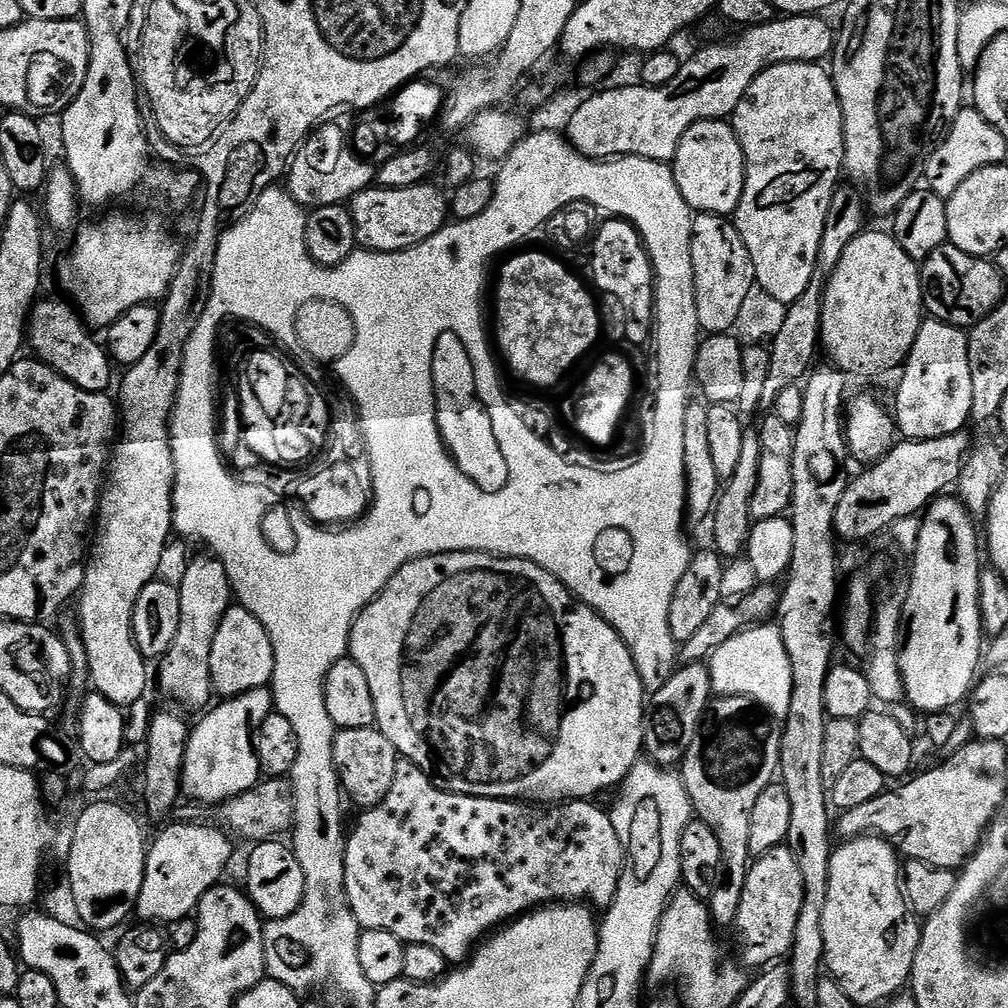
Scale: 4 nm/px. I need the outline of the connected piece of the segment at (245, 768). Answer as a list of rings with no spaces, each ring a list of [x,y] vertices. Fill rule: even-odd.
[[[268,686],[246,690],[241,696],[224,698],[219,702],[220,705],[217,703],[211,710],[205,711],[201,715],[205,716],[189,731],[184,769],[180,775],[183,795],[209,806],[234,798],[260,783],[262,773],[252,745],[252,733],[262,718],[274,710],[272,689]]]

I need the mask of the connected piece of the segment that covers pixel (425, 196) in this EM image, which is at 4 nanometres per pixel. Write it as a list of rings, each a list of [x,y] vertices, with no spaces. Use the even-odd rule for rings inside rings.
[[[432,182],[406,186],[405,188],[362,189],[350,201],[350,211],[356,243],[369,252],[401,252],[415,244],[426,242],[444,229],[450,220],[450,200],[432,185]]]

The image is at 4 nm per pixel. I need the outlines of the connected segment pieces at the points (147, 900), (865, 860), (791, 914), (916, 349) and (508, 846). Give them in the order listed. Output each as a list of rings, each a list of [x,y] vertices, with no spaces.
[[[211,823],[171,824],[165,832],[157,834],[156,841],[153,844],[151,841],[147,849],[138,905],[138,912],[145,916],[145,921],[160,926],[172,924],[183,916],[191,917],[200,907],[201,898],[225,879],[224,867],[232,856],[233,841],[229,833],[219,827]]]
[[[879,836],[844,840],[830,858],[826,906],[822,910],[824,964],[853,1005],[880,1004],[903,993],[912,978],[922,924],[910,916],[902,887],[902,860]]]
[[[787,846],[771,848],[753,859],[746,886],[742,890],[742,906],[738,906],[734,925],[735,931],[740,931],[741,942],[745,944],[743,963],[749,969],[760,970],[771,966],[791,953],[794,926],[798,926],[798,914],[802,914],[803,902],[802,870],[798,870],[798,862]]]
[[[925,319],[914,338],[914,346],[910,350],[908,359],[904,361],[899,376],[900,385],[896,388],[894,423],[903,439],[929,440],[930,438],[942,438],[943,436],[952,436],[955,432],[965,431],[972,415],[970,358],[968,357],[968,336],[965,329],[955,328],[941,320]]]
[[[398,759],[398,770],[394,770],[394,786],[390,794],[378,802],[378,806],[363,809],[356,825],[351,825],[344,846],[344,889],[348,895],[348,905],[361,929],[378,930],[384,928],[405,946],[425,944],[434,946],[449,962],[464,962],[469,959],[474,946],[479,945],[493,930],[525,915],[541,906],[557,902],[587,902],[600,910],[607,909],[618,890],[620,875],[624,869],[624,847],[614,830],[614,822],[607,811],[604,812],[596,802],[588,800],[569,800],[555,806],[537,806],[532,802],[520,800],[495,800],[485,796],[463,796],[457,792],[447,792],[439,788],[423,769],[414,762]]]

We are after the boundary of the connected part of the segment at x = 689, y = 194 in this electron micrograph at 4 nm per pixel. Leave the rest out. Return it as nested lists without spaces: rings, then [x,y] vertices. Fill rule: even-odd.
[[[727,119],[703,120],[690,126],[690,130],[682,134],[682,142],[670,167],[678,182],[678,190],[693,213],[709,212],[728,218],[740,205],[744,189],[744,155],[736,132]]]

